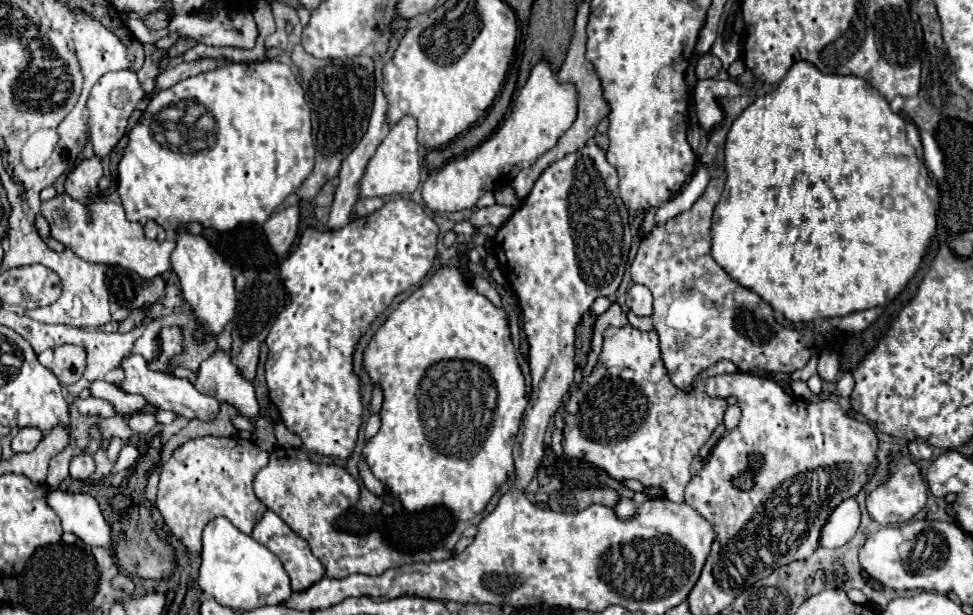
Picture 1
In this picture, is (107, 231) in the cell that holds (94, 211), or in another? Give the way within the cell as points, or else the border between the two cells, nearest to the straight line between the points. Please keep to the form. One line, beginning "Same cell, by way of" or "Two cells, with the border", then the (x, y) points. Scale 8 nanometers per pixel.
Same cell, by way of (99, 227)

